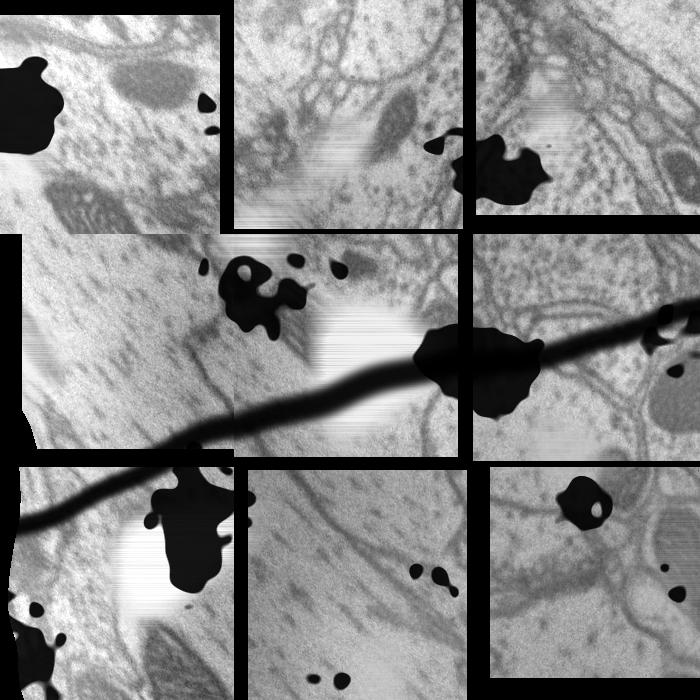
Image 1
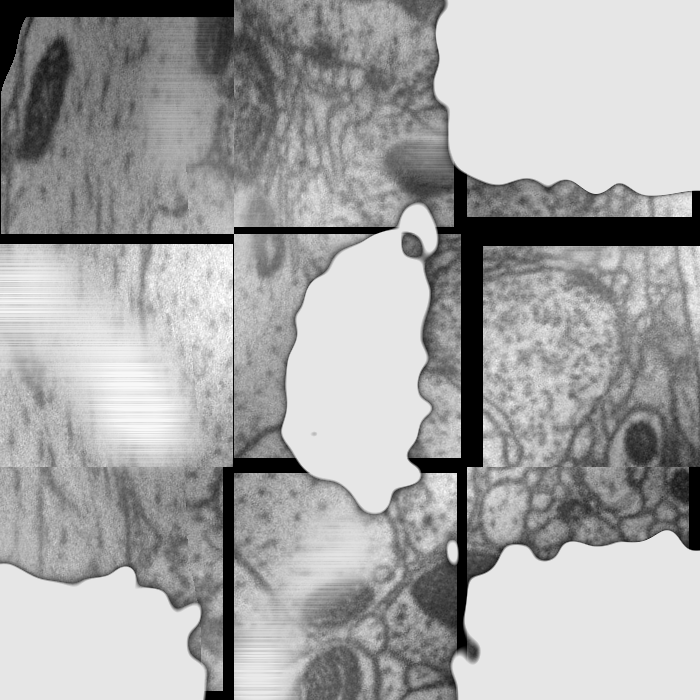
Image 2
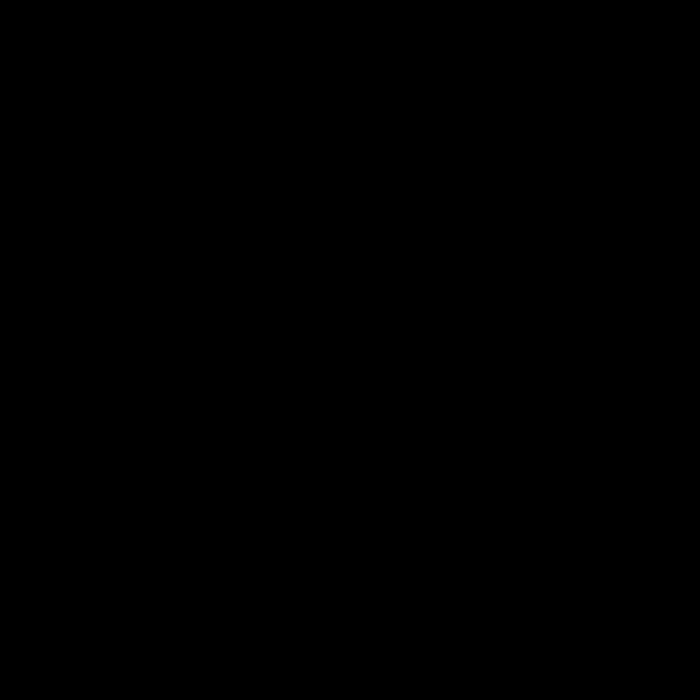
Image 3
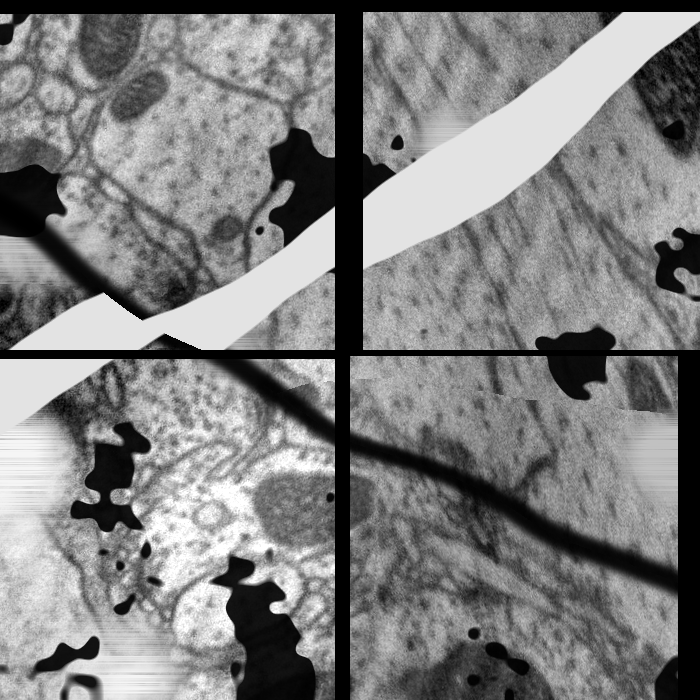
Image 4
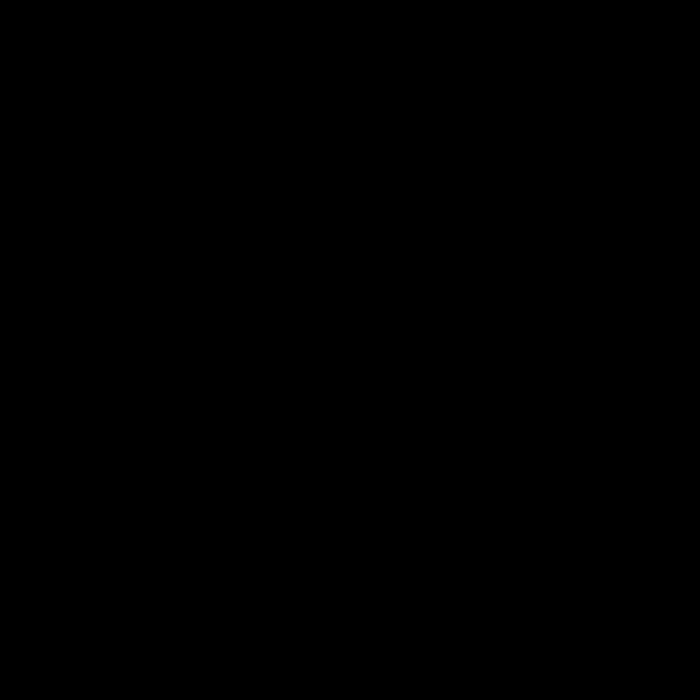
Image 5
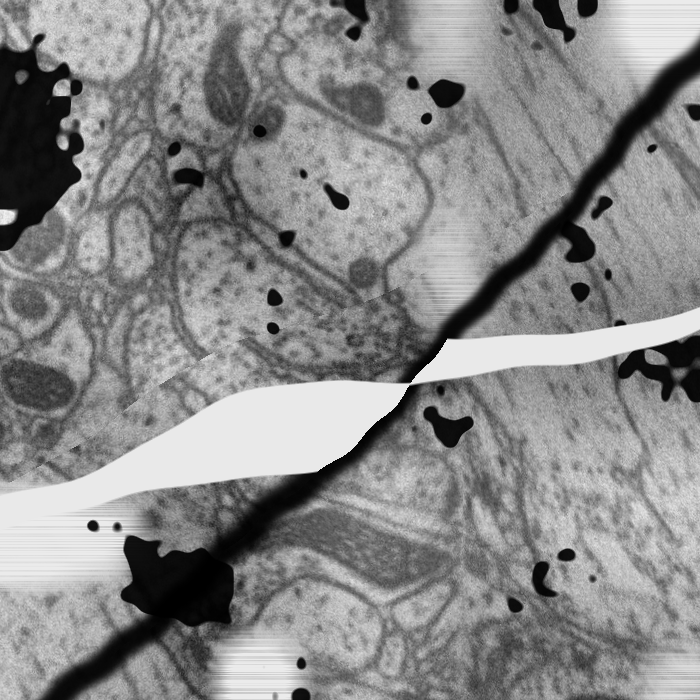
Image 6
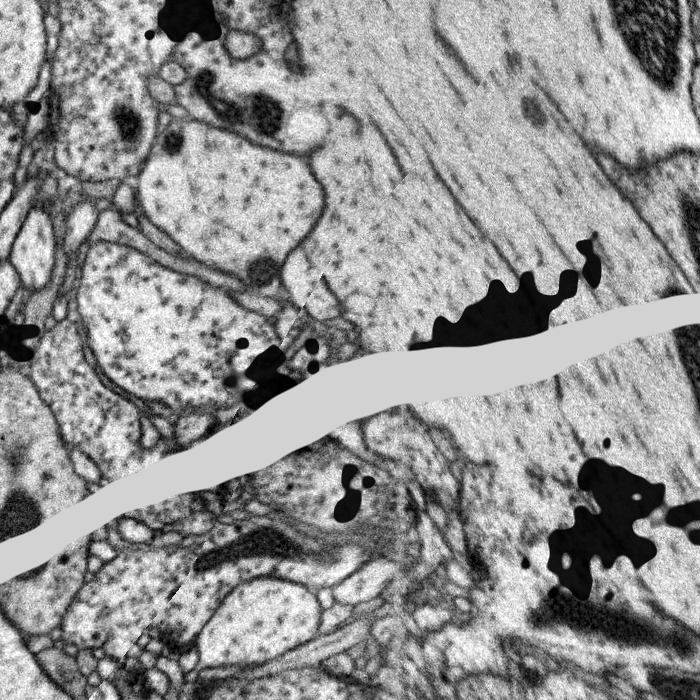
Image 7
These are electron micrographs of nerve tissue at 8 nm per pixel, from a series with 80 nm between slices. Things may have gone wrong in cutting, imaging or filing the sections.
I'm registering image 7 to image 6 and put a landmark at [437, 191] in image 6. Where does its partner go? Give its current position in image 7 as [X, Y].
[332, 194]

